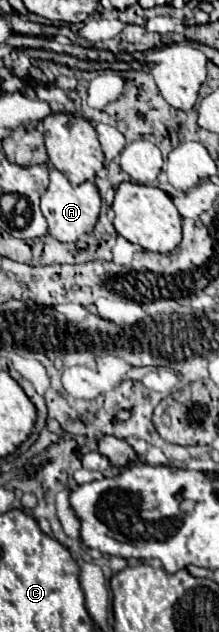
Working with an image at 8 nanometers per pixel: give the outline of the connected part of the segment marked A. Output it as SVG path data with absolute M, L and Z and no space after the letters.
M50 168L50 186L40 198L40 208L44 218L48 220L48 234L60 242L76 242L80 236L92 232L98 214L100 214L100 194L92 182L84 182L80 186L72 186L68 178Z

